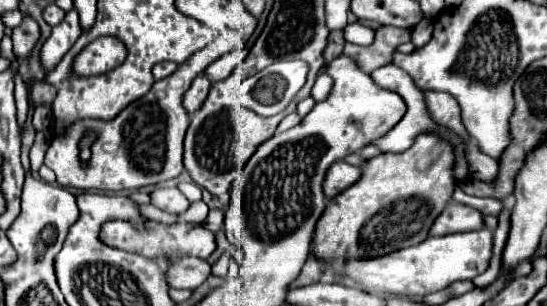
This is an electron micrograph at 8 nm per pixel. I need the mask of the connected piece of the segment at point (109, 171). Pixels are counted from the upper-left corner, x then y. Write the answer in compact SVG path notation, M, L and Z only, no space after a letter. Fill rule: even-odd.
M226 29L226 32L219 32L219 37L215 32L212 33L214 33L212 43L194 53L183 64L178 65L178 69L170 77L166 77L162 81L156 81L152 85L152 89L148 91L148 95L144 95L140 101L134 101L132 105L128 105L116 119L112 119L112 121L78 121L78 125L74 125L64 137L54 135L54 143L50 143L50 149L46 153L44 163L56 173L56 181L62 187L122 191L122 189L138 189L138 187L146 187L146 185L158 185L162 181L178 177L184 171L184 165L182 165L182 141L184 141L184 133L188 129L188 111L182 105L182 97L188 91L188 85L209 64L226 53L246 51L246 55L248 55L248 50L244 49L252 35L250 29ZM86 133L94 133L96 139L94 139L94 145L90 147L92 159L90 159L90 163L86 167L82 167L80 159L78 159L78 153L80 153L78 145L80 145L80 141L82 141L82 137Z

